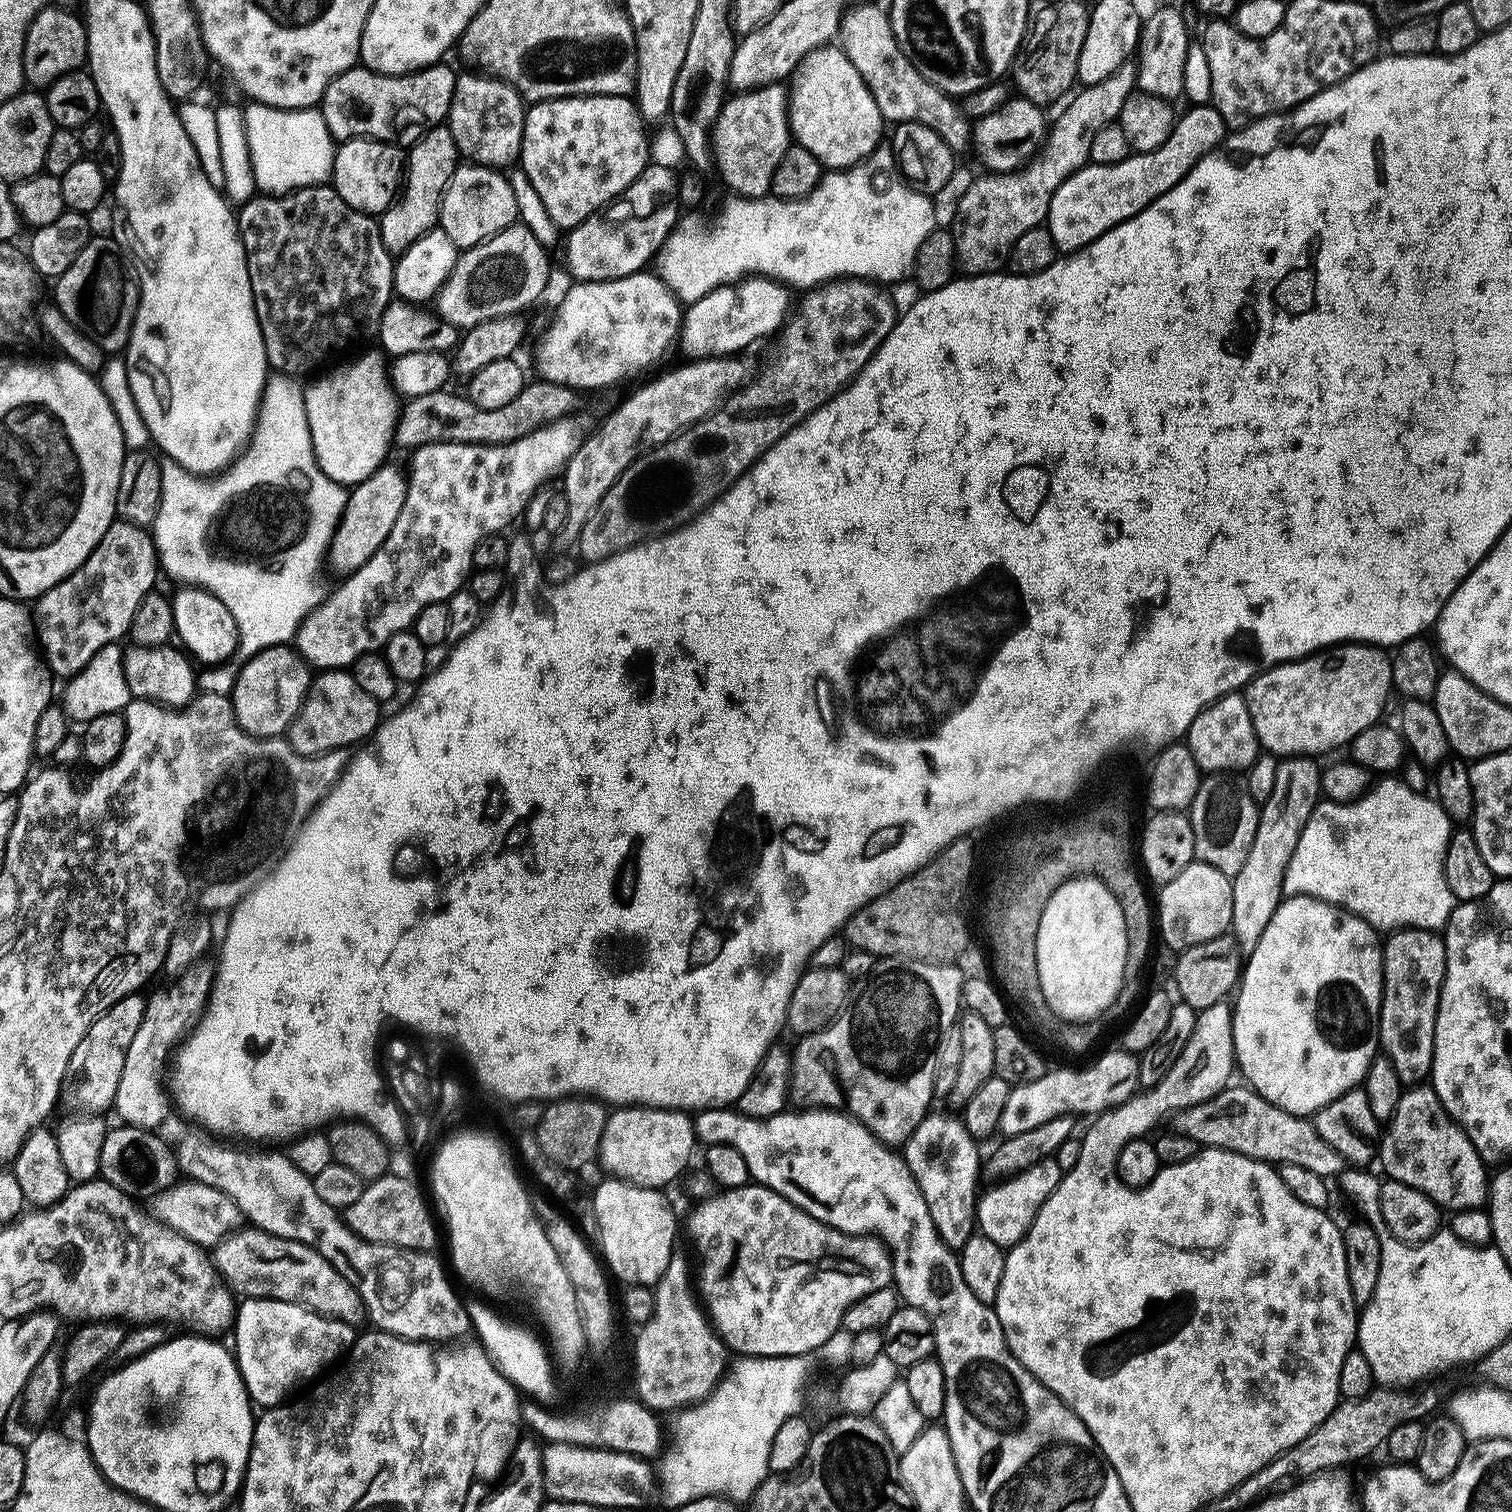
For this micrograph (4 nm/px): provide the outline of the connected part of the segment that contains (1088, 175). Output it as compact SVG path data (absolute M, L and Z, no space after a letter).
M1211 106L1192 108L1185 116L1181 115L1177 119L1176 125L1172 127L1170 138L1166 138L1166 142L1162 142L1162 146L1158 146L1158 150L1129 154L1117 164L1093 164L1091 162L1085 164L1070 178L1066 178L1062 182L1062 186L1058 186L1058 190L1048 207L1046 227L1048 233L1054 238L1057 249L1064 254L1079 252L1090 242L1102 238L1102 234L1106 234L1106 230L1134 218L1146 206L1153 204L1159 196L1166 194L1174 186L1178 186L1178 182L1182 182L1184 175L1201 158L1210 154L1219 144L1224 142L1225 135L1224 119L1222 114L1218 114L1216 108Z

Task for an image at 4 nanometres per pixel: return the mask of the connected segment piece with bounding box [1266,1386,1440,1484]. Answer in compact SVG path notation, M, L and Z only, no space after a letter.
M1376 1386L1373 1387L1372 1393L1361 1400L1341 1399L1336 1409L1327 1416L1322 1423L1316 1428L1315 1432L1303 1440L1300 1444L1295 1444L1290 1450L1286 1450L1276 1460L1272 1460L1266 1466L1268 1476L1272 1476L1277 1484L1279 1476L1282 1482L1287 1481L1290 1476L1296 1475L1296 1478L1311 1478L1325 1470L1336 1470L1339 1464L1344 1464L1347 1460L1360 1460L1363 1456L1368 1456L1376 1447L1387 1445L1391 1432L1397 1427L1402 1426L1402 1422L1414 1422L1415 1420L1423 1421L1431 1417L1436 1411L1436 1403L1439 1402L1440 1396L1432 1388L1424 1388L1421 1392L1408 1392L1404 1386Z

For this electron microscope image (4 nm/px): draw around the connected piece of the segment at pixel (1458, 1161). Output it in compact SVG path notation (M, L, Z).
M1412 1086L1401 1091L1400 1101L1394 1110L1391 1120L1387 1121L1378 1141L1378 1164L1384 1167L1384 1176L1389 1180L1406 1182L1422 1194L1426 1194L1441 1209L1483 1209L1490 1187L1489 1173L1484 1173L1485 1161L1480 1159L1478 1150L1470 1138L1460 1129L1459 1124L1449 1116L1442 1106L1438 1094L1431 1086Z

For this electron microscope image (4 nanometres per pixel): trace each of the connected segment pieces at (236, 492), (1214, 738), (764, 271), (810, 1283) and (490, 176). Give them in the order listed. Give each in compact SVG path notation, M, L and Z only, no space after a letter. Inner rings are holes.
M272 374L267 377L264 386L260 411L257 417L256 427L250 445L229 465L227 471L219 475L215 480L216 492L212 488L207 488L203 484L203 479L197 478L193 473L187 472L178 462L167 458L159 461L160 477L162 478L162 490L160 491L160 509L156 515L154 525L154 543L158 553L158 560L161 565L168 564L172 572L188 586L205 588L213 596L217 596L230 610L230 614L236 623L238 633L238 656L241 661L249 660L251 656L256 656L264 648L272 648L275 644L288 644L300 631L300 626L304 620L326 599L324 584L320 581L320 567L325 566L326 557L329 555L329 548L332 536L339 526L340 517L347 505L349 493L345 485L334 482L321 470L316 461L316 455L312 449L312 439L310 438L310 426L306 418L306 406L304 405L304 388L301 387L293 377L283 374Z
M1239 691L1221 696L1201 708L1187 730L1186 743L1190 754L1194 754L1194 762L1204 774L1232 774L1237 771L1235 768L1248 770L1261 751L1256 731L1250 722L1248 703Z
M877 146L859 164L854 164L852 167L843 170L832 170L827 174L821 175L819 186L810 195L802 197L801 200L778 200L771 194L763 198L732 198L732 201L725 206L724 213L721 214L720 222L717 224L716 229L705 239L698 232L687 232L686 229L677 227L672 235L668 237L662 249L662 255L659 257L659 260L661 260L658 272L677 301L683 302L685 305L698 302L715 288L731 286L741 278L748 278L753 274L779 280L788 286L797 284L798 287L804 288L803 290L815 289L817 286L823 285L825 282L831 282L837 278L867 278L872 282L900 280L907 272L909 275L913 271L918 250L937 223L936 212L932 209L932 204L928 200L931 199L925 193L921 192L918 188L912 187L901 176L899 168L896 167L896 158L891 147Z
M749 1182L742 1188L730 1188L723 1191L720 1195L722 1196L714 1197L715 1195L713 1195L711 1198L697 1203L700 1205L697 1206L696 1213L692 1216L692 1228L696 1231L697 1238L700 1239L701 1250L704 1251L702 1256L704 1262L702 1282L706 1287L708 1287L709 1294L712 1295L713 1309L711 1308L711 1311L714 1313L714 1326L720 1333L721 1339L724 1340L724 1342L731 1348L733 1353L741 1352L739 1355L744 1358L759 1358L762 1356L808 1356L809 1354L812 1354L812 1351L814 1351L815 1348L816 1351L823 1349L824 1343L828 1341L835 1332L841 1331L846 1310L854 1302L858 1302L858 1298L866 1298L866 1294L874 1294L874 1290L882 1290L893 1283L894 1269L892 1267L892 1257L885 1242L877 1238L875 1235L849 1234L846 1232L840 1232L837 1228L827 1228L822 1222L818 1222L810 1214L803 1212L801 1208L795 1208L790 1201L779 1196L774 1190L765 1188L763 1184ZM730 1238L732 1238L732 1240L740 1240L740 1238L742 1238L742 1240L746 1240L746 1242L750 1242L750 1244L752 1244L752 1242L754 1242L754 1244L760 1244L758 1252L764 1252L764 1260L762 1260L762 1264L754 1264L754 1276L770 1276L770 1306L768 1306L766 1310L758 1310L758 1316L750 1316L750 1318L746 1318L746 1306L730 1306L730 1302L726 1302L726 1278L724 1278L724 1274L722 1274L722 1278L712 1276L712 1274L720 1274L720 1272L718 1272L718 1268L720 1268L720 1266L724 1268L724 1262L720 1262L720 1258L714 1258L714 1256L722 1254L722 1256L728 1260L728 1256L726 1256L726 1254L730 1254ZM828 1252L840 1252L840 1254L846 1254L846 1256L852 1256L852 1258L860 1260L862 1264L866 1264L868 1268L872 1268L872 1270L874 1270L874 1278L872 1278L872 1280L862 1278L862 1272L860 1272L860 1276L858 1276L858 1278L846 1278L846 1274L844 1274L844 1278L840 1278L840 1280L836 1280L836 1276L834 1276L832 1272L830 1272L830 1274L828 1274L828 1272L824 1272L824 1274L820 1272L820 1274L818 1274L818 1272L816 1272L816 1268L814 1268L812 1264L816 1262L816 1256L820 1256L820 1254L828 1254Z
M461 163L454 170L440 199L438 227L454 242L457 249L467 250L483 244L485 240L517 223L514 190L510 190L503 171L486 168L483 164Z

